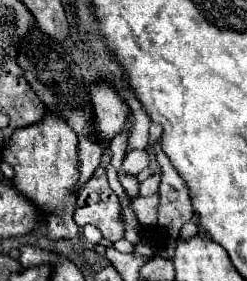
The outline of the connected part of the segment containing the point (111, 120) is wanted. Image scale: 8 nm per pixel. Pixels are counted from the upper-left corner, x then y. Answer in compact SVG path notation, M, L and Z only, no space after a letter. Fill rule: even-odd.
M96 83L90 87L90 93L92 93L96 129L100 133L100 139L110 141L114 135L118 135L124 129L128 107L110 85Z

